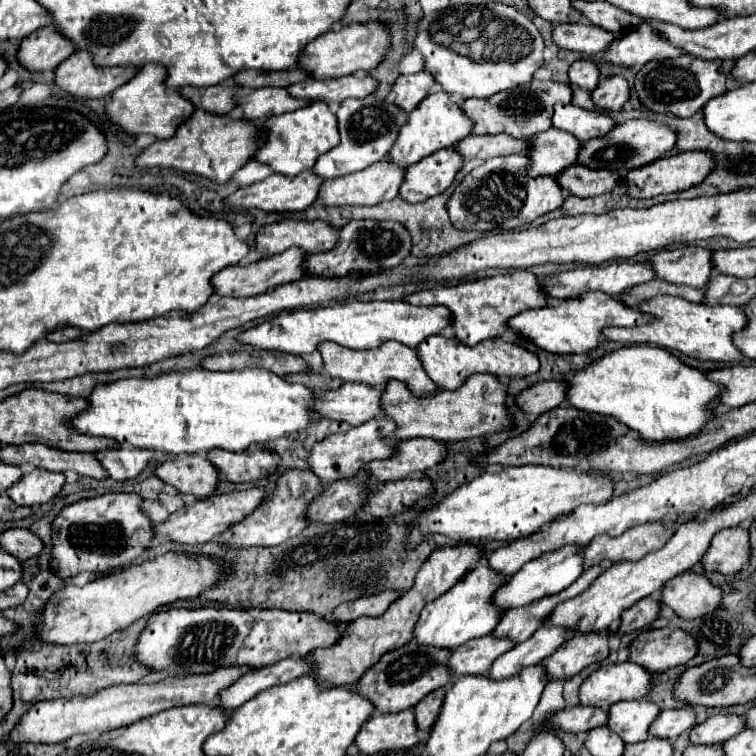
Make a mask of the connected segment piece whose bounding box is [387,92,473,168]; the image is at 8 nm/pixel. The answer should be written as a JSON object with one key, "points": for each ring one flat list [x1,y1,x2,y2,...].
{"points":[[445,92,431,94,421,104,417,104,417,108,409,114,409,122,403,124,403,128,397,136,397,144,393,144,387,158,397,166,407,168,441,148,451,148,453,144,457,144,459,140,469,136,471,128,473,128,473,122,459,110,459,106,451,100,449,94,445,94]]}

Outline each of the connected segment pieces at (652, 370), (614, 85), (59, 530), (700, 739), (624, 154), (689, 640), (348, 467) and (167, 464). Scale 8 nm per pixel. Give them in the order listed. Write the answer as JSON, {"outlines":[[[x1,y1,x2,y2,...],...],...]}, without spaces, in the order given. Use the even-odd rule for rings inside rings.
{"outlines":[[[623,346,565,378,569,382,567,402,573,408,615,416,647,440,691,436,705,426,705,420,717,416,713,402,725,392,725,388,707,378,707,372,687,366,669,350,657,346]],[[611,76,593,90,593,104,605,112,619,112,629,100,629,84,621,76]],[[103,494,65,506,53,522,53,570,69,578,85,570,105,574,133,564,153,538,153,522,141,504,139,494]],[[717,714,689,732,689,744,721,744,745,728,741,716]],[[629,120,625,124,615,126,611,132,607,132,605,136,593,138,585,144,581,144,581,152,577,154,577,162,579,166,587,166,593,170,601,170,601,168,609,168,613,172,621,172,621,170,631,170,631,168,639,168,645,166,649,162,653,162,655,158,661,158,665,154,669,154,675,146,675,132,669,126,651,122,651,120]],[[671,628,641,630,641,634,629,644,629,662,635,662,655,674,681,666,695,654,695,638,683,630]],[[383,416,383,418,373,418,361,426,355,426,345,434,333,434,313,446,309,456,309,466,323,482,335,482,347,476,355,476,363,468,363,464,389,458,393,456,393,452,397,452,397,444,387,440,389,434,393,434,395,430,397,430,397,422,391,416]],[[179,454,161,462,155,474,165,482,175,486,183,494,193,494,197,498,209,498,217,492,219,472,209,464,209,460,189,454]]]}

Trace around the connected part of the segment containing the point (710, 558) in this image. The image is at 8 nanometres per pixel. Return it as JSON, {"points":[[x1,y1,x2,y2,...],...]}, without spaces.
{"points":[[725,528,713,536,701,564,707,572,735,574,749,560,749,534,741,528]]}

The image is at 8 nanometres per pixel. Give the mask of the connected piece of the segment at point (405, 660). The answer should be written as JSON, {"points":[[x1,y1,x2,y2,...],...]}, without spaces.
{"points":[[411,640,403,648,387,652,377,664,373,664,373,668,365,672,365,676,361,676,361,680,355,686,351,686,351,690,355,694,365,696,381,714,393,714,399,710,413,708,413,704,417,704,431,690,441,688,451,680,451,672,447,668,449,654,449,650,419,646]]}

